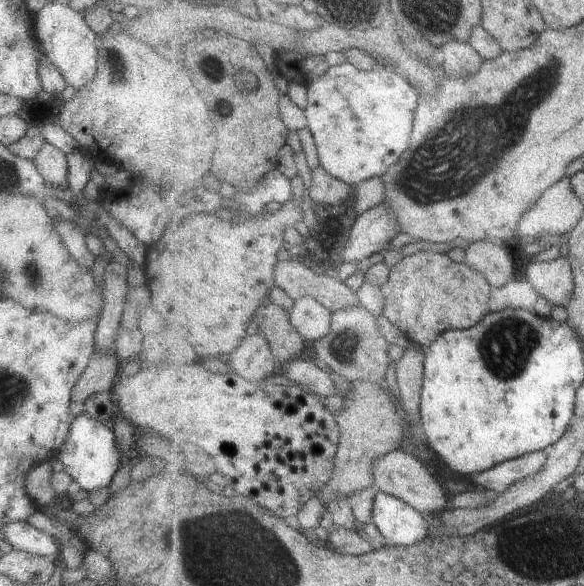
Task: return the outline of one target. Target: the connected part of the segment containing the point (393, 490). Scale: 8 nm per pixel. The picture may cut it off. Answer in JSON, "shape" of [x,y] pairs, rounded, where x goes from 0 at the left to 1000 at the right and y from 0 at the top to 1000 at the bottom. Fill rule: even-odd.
{"shape":[[[673,768],[670,773],[642,782],[637,792],[644,836],[687,850],[728,881],[745,879],[772,865],[772,855],[765,853],[765,845],[762,845],[764,838],[759,838],[748,817],[735,807],[731,792],[707,775]]]}

